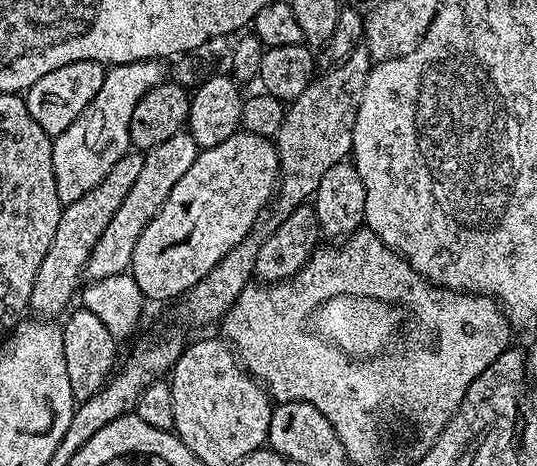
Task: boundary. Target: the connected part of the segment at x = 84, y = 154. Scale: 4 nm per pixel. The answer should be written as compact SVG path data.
M144 59L134 63L118 63L110 66L105 72L103 85L99 85L99 93L67 125L62 135L53 139L53 168L55 169L55 193L59 193L62 205L79 201L83 193L91 193L108 171L130 150L129 126L131 113L135 105L139 105L139 97L147 93L155 85L166 82L167 67L162 60Z

